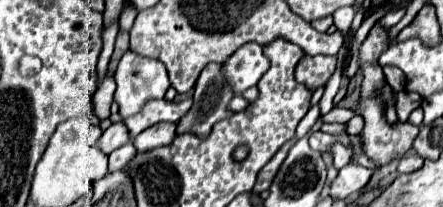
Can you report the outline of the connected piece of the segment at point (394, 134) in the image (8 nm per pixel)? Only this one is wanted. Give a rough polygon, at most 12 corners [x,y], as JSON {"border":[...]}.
{"border":[[376,99],[356,103],[362,149],[376,165],[400,159],[420,131],[388,125]]}

